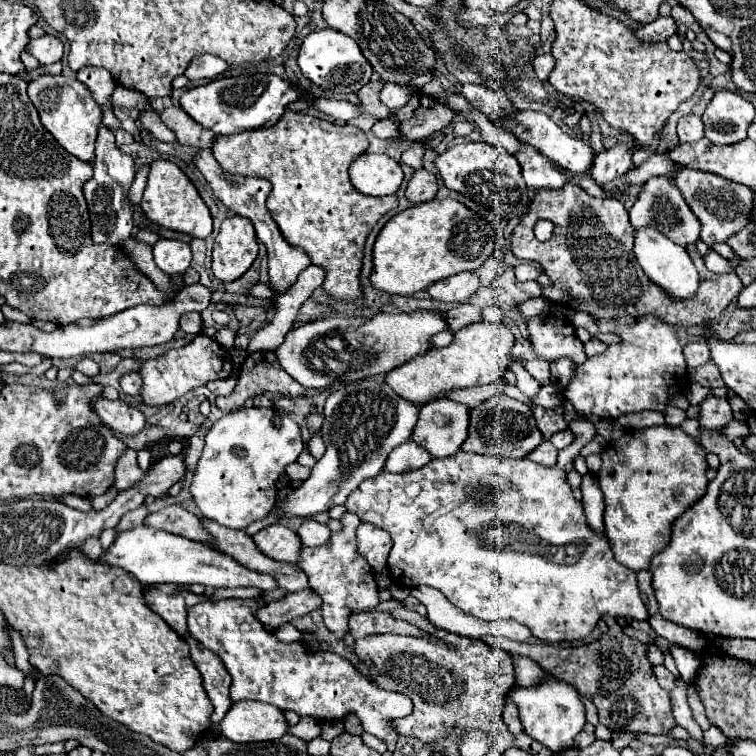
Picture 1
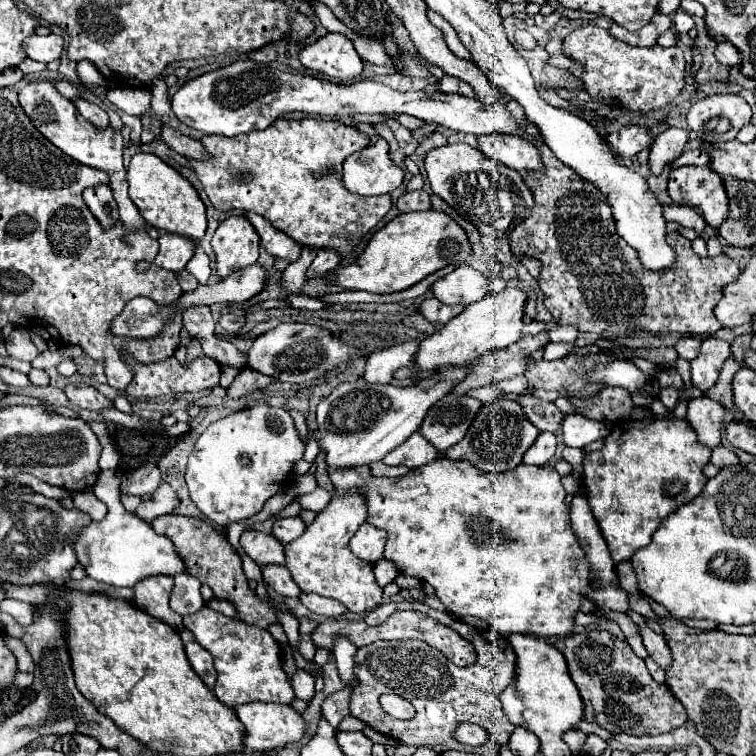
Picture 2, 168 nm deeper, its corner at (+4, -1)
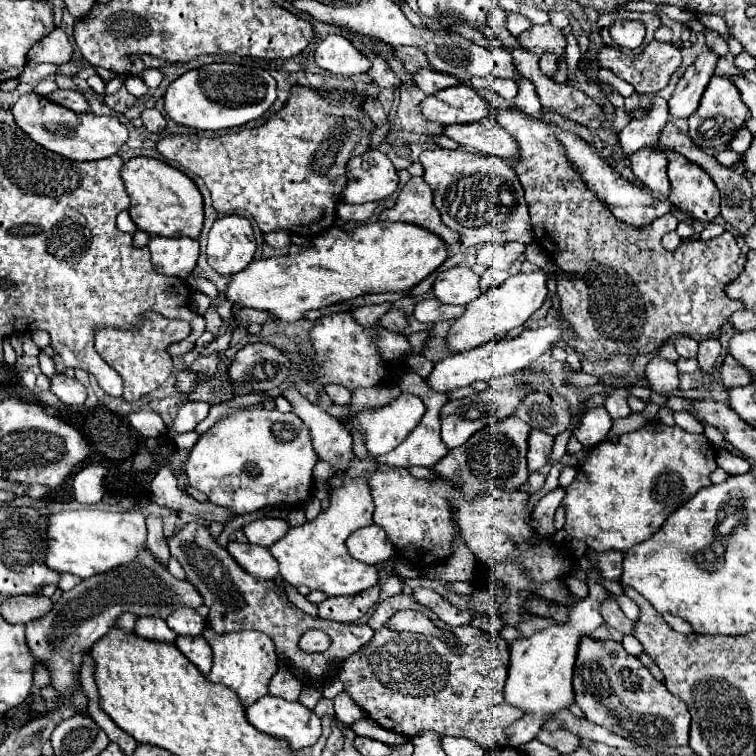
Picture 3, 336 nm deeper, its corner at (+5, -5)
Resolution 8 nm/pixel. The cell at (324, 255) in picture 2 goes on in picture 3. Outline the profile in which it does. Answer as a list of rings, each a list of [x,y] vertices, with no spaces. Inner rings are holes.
[[[339,203],[337,205],[337,217],[343,219],[343,225],[347,225],[347,223],[365,223],[373,215],[375,207],[377,207],[377,203],[363,203],[363,205]]]

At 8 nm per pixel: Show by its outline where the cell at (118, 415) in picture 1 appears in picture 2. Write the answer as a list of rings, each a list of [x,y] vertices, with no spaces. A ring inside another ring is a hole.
[[[68,383],[64,387],[64,393],[74,405],[78,405],[82,409],[100,411],[100,409],[112,405],[112,401],[108,401],[100,391],[96,391],[92,385],[86,385],[86,383]]]

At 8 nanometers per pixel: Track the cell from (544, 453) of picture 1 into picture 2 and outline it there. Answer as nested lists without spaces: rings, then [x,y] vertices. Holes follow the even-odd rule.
[[[540,433],[538,439],[532,443],[532,447],[524,455],[526,465],[546,465],[554,457],[556,447],[556,435],[554,433]]]

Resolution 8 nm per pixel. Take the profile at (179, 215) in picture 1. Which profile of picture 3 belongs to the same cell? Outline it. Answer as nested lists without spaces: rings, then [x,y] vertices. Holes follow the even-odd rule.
[[[135,157],[123,165],[121,177],[131,197],[131,219],[139,229],[151,235],[199,239],[203,229],[203,199],[197,185],[185,173],[157,159]]]

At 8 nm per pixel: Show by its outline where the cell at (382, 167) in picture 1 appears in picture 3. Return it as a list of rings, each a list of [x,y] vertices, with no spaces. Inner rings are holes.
[[[369,149],[347,163],[347,187],[343,191],[345,203],[367,203],[391,197],[397,191],[399,177],[385,153]]]

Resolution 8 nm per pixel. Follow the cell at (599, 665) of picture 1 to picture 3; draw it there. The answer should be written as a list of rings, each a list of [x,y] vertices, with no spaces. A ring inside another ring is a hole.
[[[583,637],[579,641],[575,673],[573,673],[573,689],[575,701],[579,703],[585,719],[637,743],[637,745],[651,745],[651,747],[667,747],[667,745],[687,745],[689,737],[689,721],[691,715],[681,699],[671,695],[663,683],[659,683],[637,657],[629,655],[621,643],[617,641],[599,641],[591,637]]]

